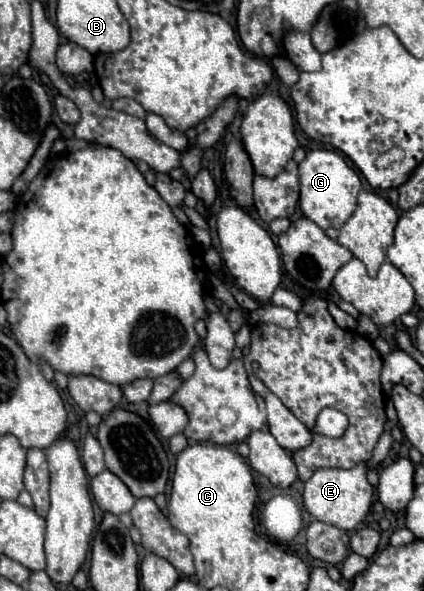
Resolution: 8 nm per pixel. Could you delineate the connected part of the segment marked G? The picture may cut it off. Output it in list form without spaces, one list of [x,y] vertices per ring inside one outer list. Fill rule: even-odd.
[[[323,147],[308,151],[298,170],[300,170],[300,208],[304,216],[316,222],[322,230],[330,226],[340,230],[344,222],[354,214],[356,196],[362,188],[356,170],[344,160],[340,152]]]

